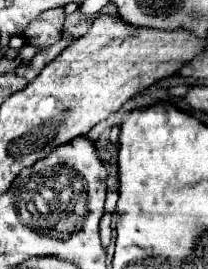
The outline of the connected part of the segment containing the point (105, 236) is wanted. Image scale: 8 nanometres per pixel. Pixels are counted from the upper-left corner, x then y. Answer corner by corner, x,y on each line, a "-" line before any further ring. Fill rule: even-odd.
104,213
100,220
100,239
104,249
107,249
111,242
112,229
111,229
111,214

